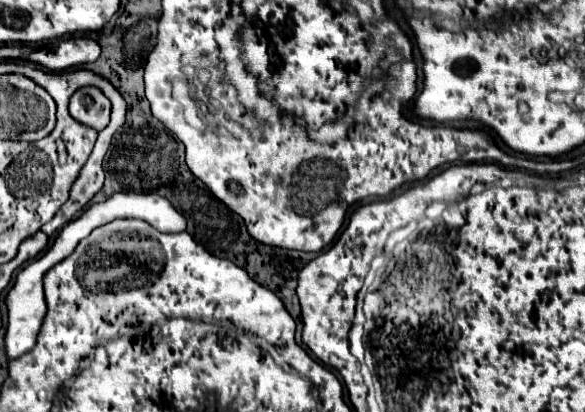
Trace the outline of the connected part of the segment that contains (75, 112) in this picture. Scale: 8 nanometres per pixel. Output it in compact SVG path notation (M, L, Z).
M87 86L87 88L77 90L77 94L73 94L69 102L69 114L77 122L91 126L99 132L109 124L111 102L101 94L101 90Z

